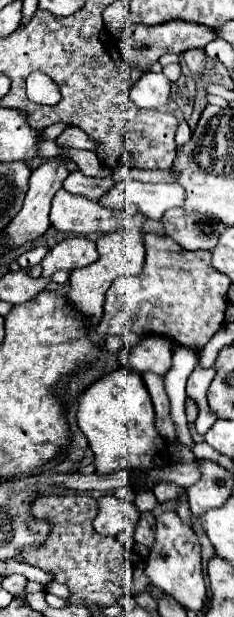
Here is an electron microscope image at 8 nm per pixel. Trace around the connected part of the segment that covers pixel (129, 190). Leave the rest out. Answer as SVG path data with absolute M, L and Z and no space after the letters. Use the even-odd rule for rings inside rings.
M120 181L108 189L100 199L100 205L120 211L126 203L134 203L138 211L148 219L162 219L162 215L184 203L184 189L174 183L140 183L140 181Z

